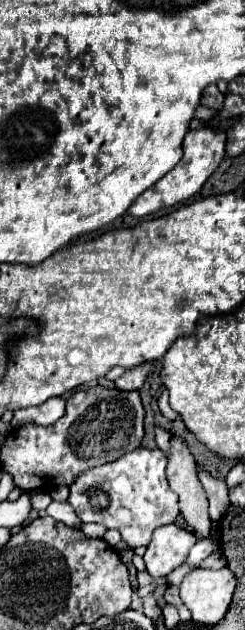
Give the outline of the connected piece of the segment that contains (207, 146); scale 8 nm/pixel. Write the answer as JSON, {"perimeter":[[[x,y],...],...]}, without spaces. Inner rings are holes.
{"perimeter":[[[204,127],[204,129],[198,129],[198,131],[188,131],[188,135],[184,137],[184,157],[156,185],[152,185],[148,191],[144,191],[132,203],[128,213],[134,215],[134,217],[144,217],[144,215],[160,211],[162,207],[172,207],[180,201],[190,199],[204,185],[204,181],[218,169],[218,165],[224,161],[224,157],[226,157],[224,155],[224,139],[226,139],[224,131],[214,133],[210,127]]]}

